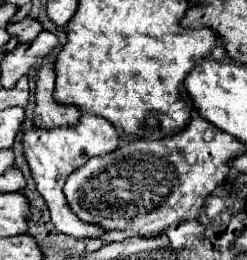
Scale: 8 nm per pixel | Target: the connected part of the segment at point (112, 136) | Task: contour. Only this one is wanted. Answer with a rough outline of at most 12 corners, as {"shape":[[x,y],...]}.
{"shape":[[101,116],[25,130],[23,150],[51,222],[73,238],[107,232],[73,214],[63,186],[73,170],[123,138]]}

